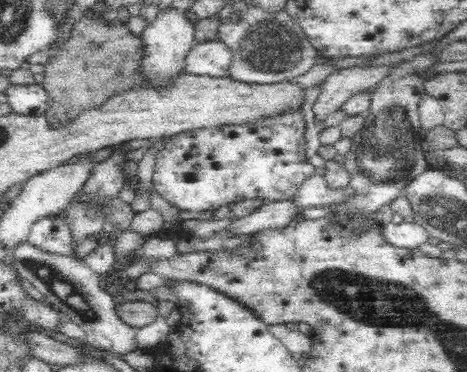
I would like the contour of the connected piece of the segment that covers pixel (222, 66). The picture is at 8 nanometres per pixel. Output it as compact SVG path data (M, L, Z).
M220 40L195 43L184 58L183 73L212 78L229 77L233 52Z

